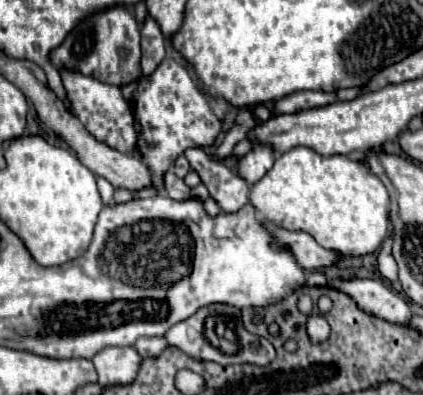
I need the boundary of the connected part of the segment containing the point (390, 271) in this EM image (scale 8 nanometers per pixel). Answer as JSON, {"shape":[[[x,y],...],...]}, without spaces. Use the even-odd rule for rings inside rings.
{"shape":[[[390,233],[379,249],[378,253],[378,266],[380,266],[380,274],[384,278],[388,278],[390,282],[396,282],[398,280],[398,266],[396,266],[396,260],[392,256],[392,243],[393,243],[393,234]]]}

